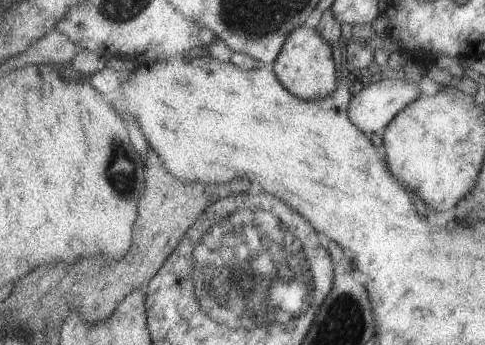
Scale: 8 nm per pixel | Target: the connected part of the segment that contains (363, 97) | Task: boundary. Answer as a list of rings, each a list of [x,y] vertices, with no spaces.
[[[403,72],[398,74],[384,75],[383,79],[377,83],[365,84],[365,87],[354,97],[350,103],[351,121],[367,134],[382,133],[387,125],[405,110],[407,105],[423,96],[419,86],[420,81],[408,83]]]

